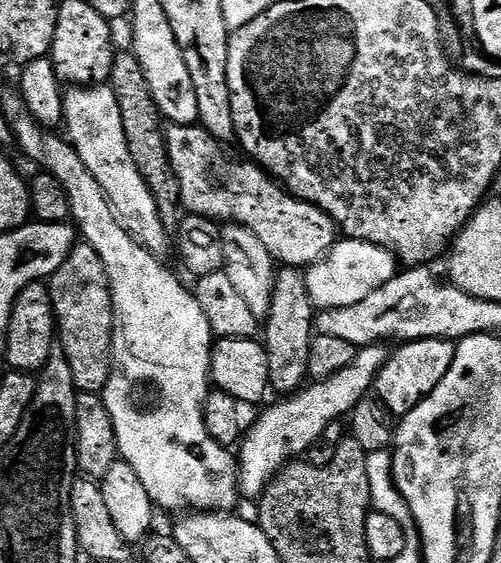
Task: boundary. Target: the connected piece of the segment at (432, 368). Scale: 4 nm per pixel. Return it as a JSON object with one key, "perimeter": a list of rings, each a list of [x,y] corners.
{"perimeter":[[[431,337],[421,341],[410,341],[401,344],[400,349],[391,350],[388,361],[382,367],[382,371],[376,377],[374,386],[375,396],[379,398],[381,405],[393,418],[402,419],[418,403],[422,403],[432,392],[438,383],[450,371],[450,363],[454,363],[457,342],[446,341],[442,337]]]}

